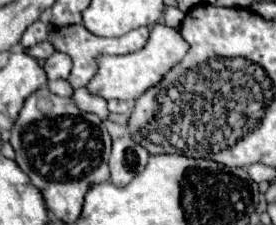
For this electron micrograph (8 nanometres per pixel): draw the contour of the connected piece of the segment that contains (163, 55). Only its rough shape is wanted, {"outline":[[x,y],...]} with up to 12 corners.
{"outline":[[153,25],[143,49],[103,55],[87,89],[135,101],[189,51]]}

